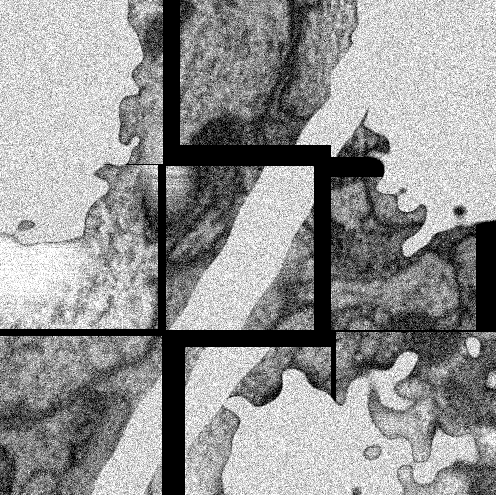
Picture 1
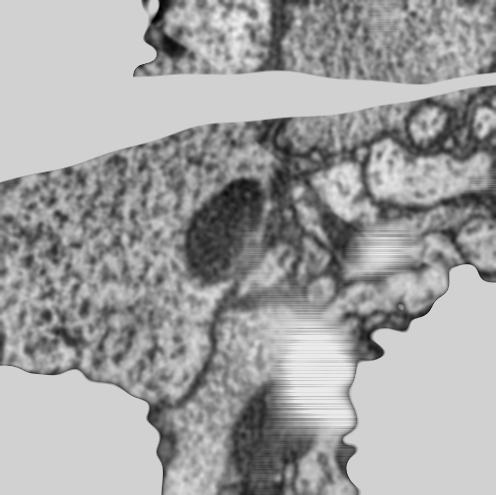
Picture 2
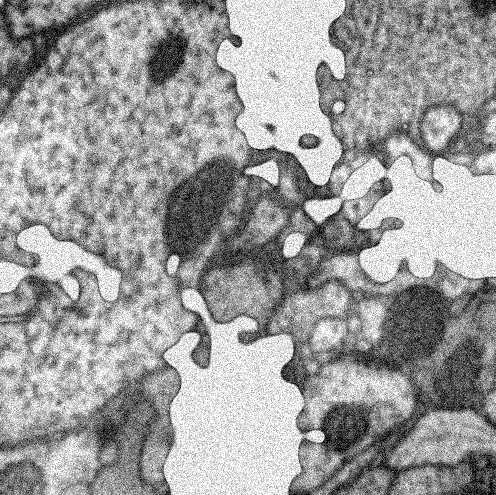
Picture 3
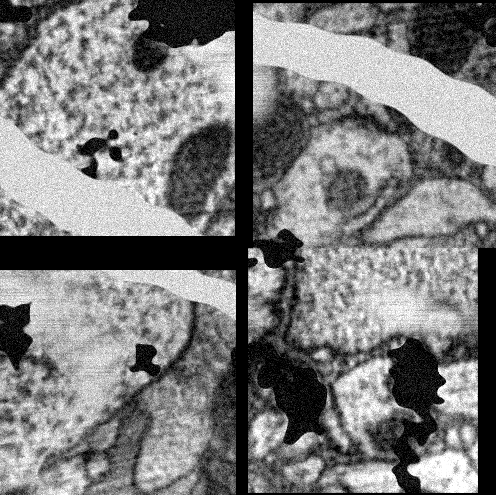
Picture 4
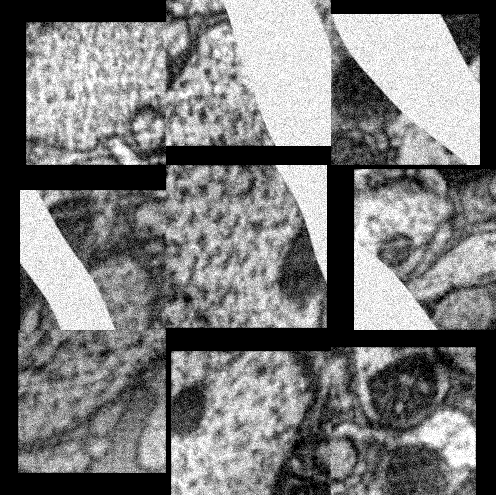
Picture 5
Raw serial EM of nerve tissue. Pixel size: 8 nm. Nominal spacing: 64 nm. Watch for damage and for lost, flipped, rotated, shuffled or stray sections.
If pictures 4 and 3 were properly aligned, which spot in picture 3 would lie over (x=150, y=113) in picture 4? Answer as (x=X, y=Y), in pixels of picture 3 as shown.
(x=159, y=134)

